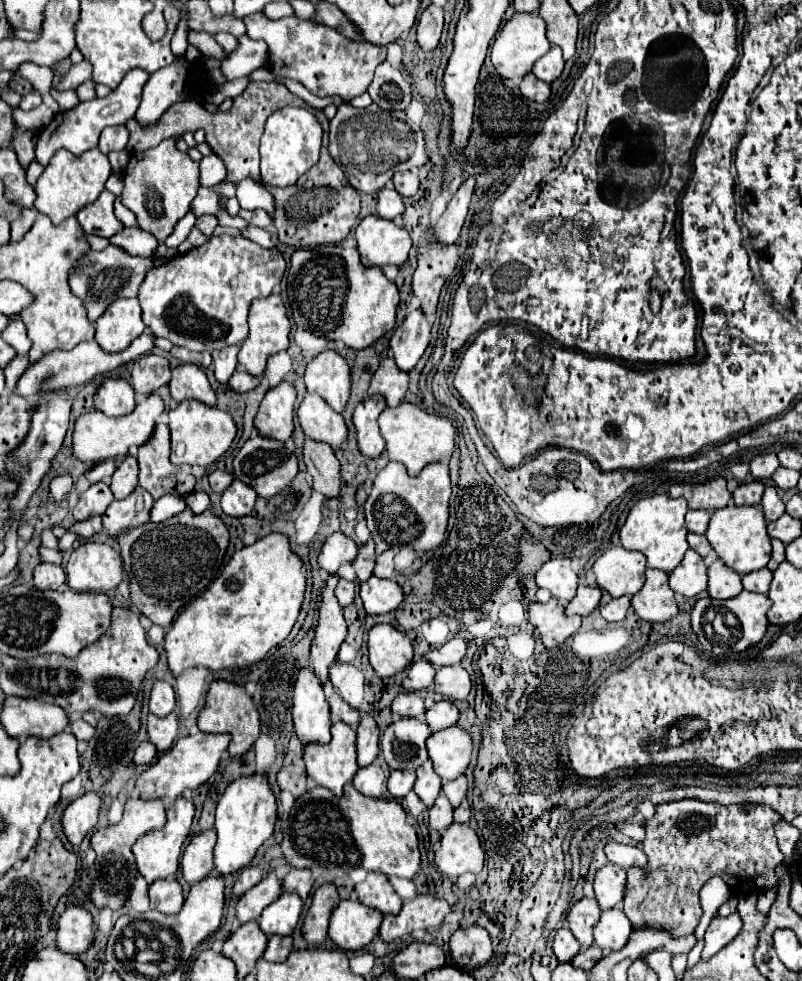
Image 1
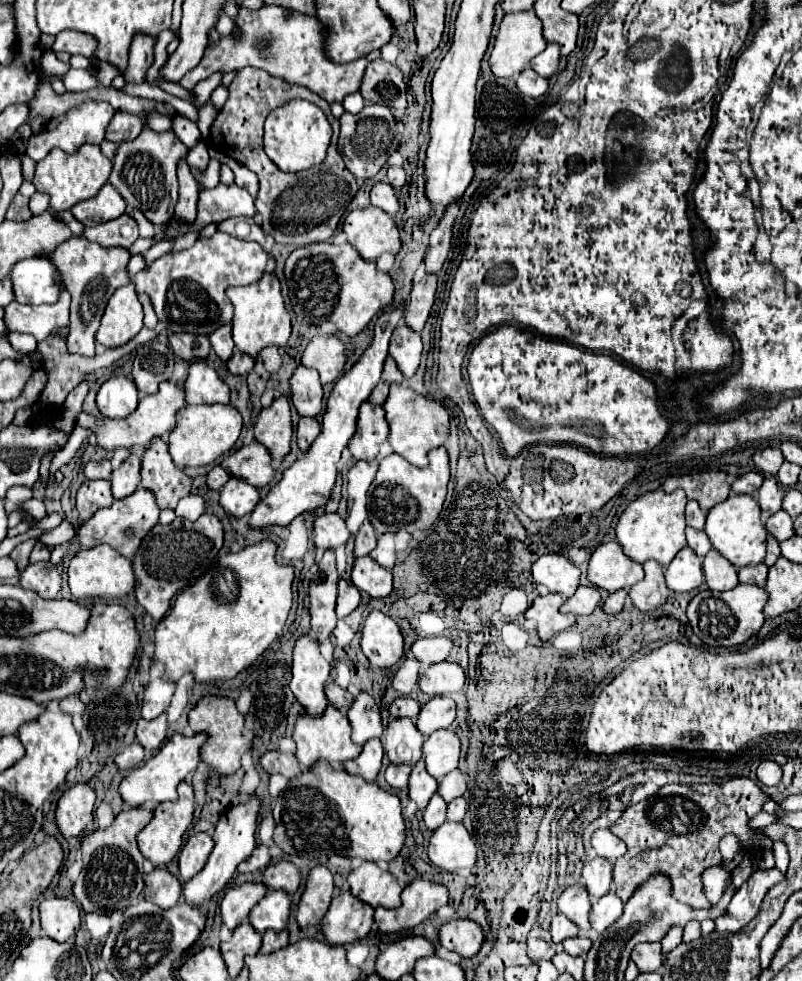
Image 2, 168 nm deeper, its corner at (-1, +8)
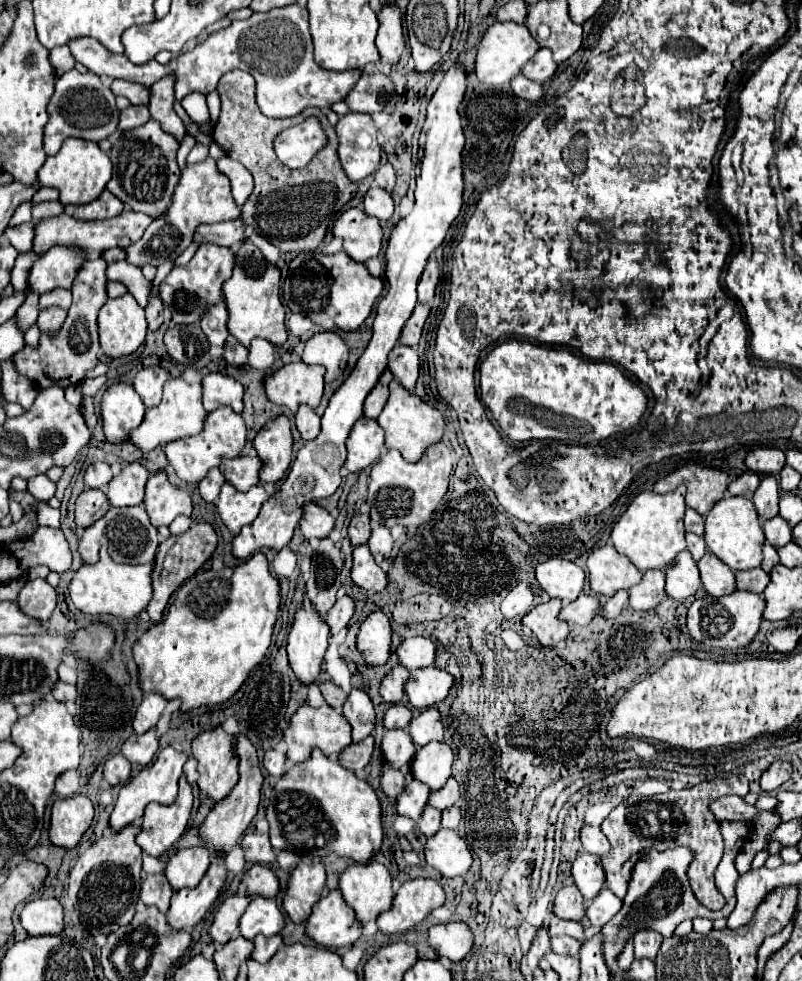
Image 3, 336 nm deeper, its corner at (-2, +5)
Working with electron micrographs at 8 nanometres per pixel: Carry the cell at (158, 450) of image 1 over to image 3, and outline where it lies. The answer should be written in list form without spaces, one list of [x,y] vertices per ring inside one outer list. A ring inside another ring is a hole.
[[[158,473],[148,479],[144,507],[154,527],[170,525],[178,515],[192,513],[190,495],[178,487],[172,487],[166,473]]]

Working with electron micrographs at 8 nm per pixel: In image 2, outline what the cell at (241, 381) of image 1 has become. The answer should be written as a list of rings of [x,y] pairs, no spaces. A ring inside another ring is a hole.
[[[237,350],[233,352],[233,356],[227,362],[229,372],[235,374],[235,376],[247,376],[253,370],[253,366],[255,366],[255,358],[251,358],[243,352],[237,352]]]

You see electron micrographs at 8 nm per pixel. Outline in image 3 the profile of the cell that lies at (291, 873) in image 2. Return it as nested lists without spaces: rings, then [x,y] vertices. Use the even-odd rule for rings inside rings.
[[[252,865],[242,877],[242,885],[248,897],[276,897],[278,893],[278,879],[266,865]]]

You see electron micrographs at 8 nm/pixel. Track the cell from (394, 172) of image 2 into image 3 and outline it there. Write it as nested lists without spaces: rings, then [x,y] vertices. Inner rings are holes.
[[[390,163],[378,167],[378,171],[374,173],[374,183],[376,183],[378,187],[382,187],[384,191],[392,191],[392,189],[394,189],[396,175],[394,175],[394,169],[392,169]]]

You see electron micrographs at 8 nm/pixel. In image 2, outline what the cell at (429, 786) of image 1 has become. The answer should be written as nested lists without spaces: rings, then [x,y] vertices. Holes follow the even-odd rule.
[[[419,760],[413,766],[411,778],[409,778],[409,798],[417,802],[419,810],[423,810],[435,792],[437,792],[437,780],[433,776],[429,776],[425,762]]]

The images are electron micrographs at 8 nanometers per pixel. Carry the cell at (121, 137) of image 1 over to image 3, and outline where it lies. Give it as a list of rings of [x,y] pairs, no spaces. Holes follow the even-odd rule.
[[[130,105],[130,107],[122,109],[122,113],[120,113],[120,129],[132,129],[132,127],[144,125],[148,119],[150,119],[148,107]]]

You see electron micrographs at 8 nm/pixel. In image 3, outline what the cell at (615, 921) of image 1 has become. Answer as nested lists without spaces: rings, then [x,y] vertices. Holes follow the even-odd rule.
[[[604,887],[604,889],[594,897],[592,905],[586,909],[586,915],[588,915],[588,919],[590,919],[590,923],[592,923],[594,927],[602,927],[604,923],[610,921],[612,915],[616,915],[616,911],[618,911],[620,907],[622,907],[622,901],[620,901],[610,889]]]

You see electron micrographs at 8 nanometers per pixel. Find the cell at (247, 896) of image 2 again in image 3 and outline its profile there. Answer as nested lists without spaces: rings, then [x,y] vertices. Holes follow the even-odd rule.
[[[232,895],[218,907],[214,921],[208,929],[208,935],[216,945],[224,945],[226,941],[230,941],[232,937],[238,935],[238,921],[240,921],[242,913],[246,911],[248,903],[250,903],[250,897]]]

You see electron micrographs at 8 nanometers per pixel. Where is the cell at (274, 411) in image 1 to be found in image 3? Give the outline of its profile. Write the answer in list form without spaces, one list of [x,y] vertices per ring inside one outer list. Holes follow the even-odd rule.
[[[282,415],[266,423],[254,439],[254,449],[262,461],[262,471],[258,473],[260,483],[280,481],[288,471],[292,457],[292,433],[288,419]]]

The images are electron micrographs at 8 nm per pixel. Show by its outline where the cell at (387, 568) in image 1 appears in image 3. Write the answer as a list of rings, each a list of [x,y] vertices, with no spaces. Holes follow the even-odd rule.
[[[378,525],[372,529],[372,537],[368,539],[368,547],[376,559],[376,563],[382,563],[384,559],[390,557],[392,551],[392,537],[386,525]]]

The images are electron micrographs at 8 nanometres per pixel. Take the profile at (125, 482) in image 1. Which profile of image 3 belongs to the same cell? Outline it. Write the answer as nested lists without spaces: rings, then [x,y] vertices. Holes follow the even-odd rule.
[[[140,463],[124,465],[122,473],[116,475],[108,485],[108,501],[112,507],[132,507],[144,501],[144,485],[150,473]]]

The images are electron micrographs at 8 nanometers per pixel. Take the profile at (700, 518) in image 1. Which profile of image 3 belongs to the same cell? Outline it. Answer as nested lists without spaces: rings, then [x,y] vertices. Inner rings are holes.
[[[686,509],[684,527],[686,527],[686,531],[692,531],[696,535],[702,535],[704,533],[704,517],[698,515],[694,509]]]

